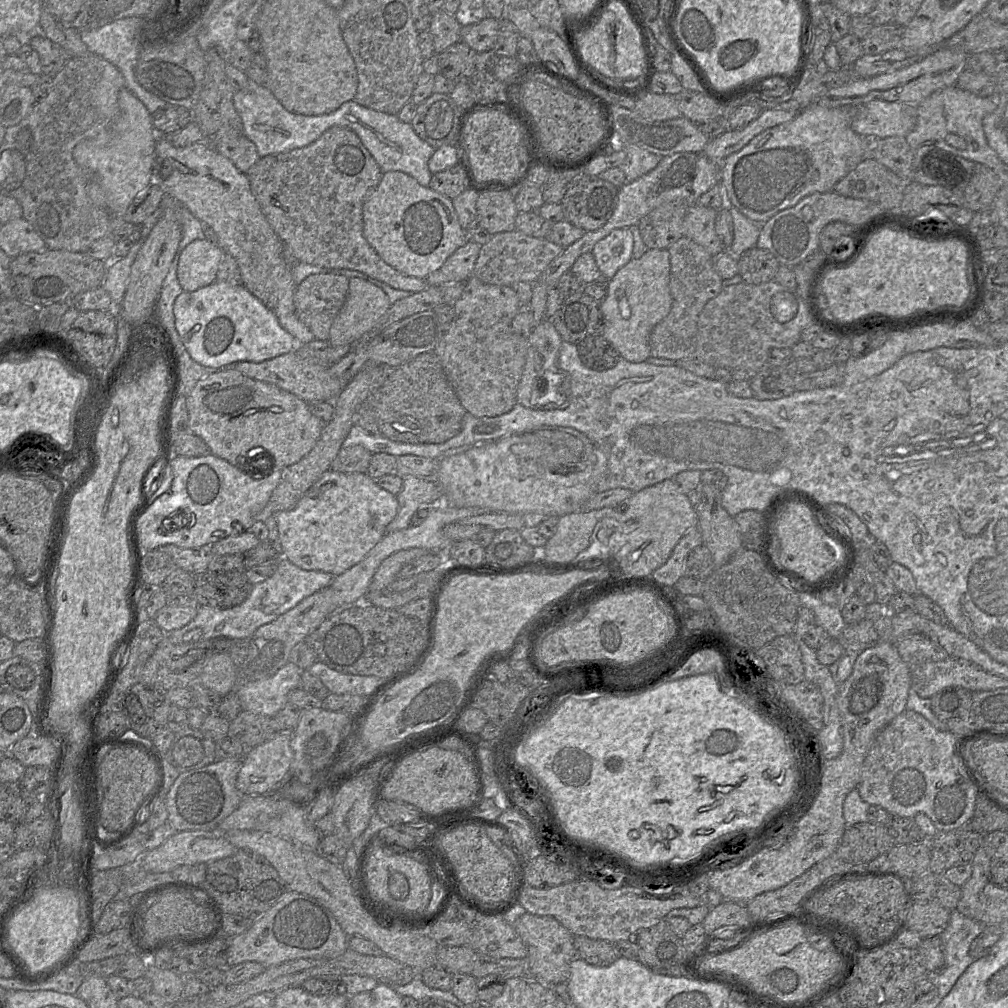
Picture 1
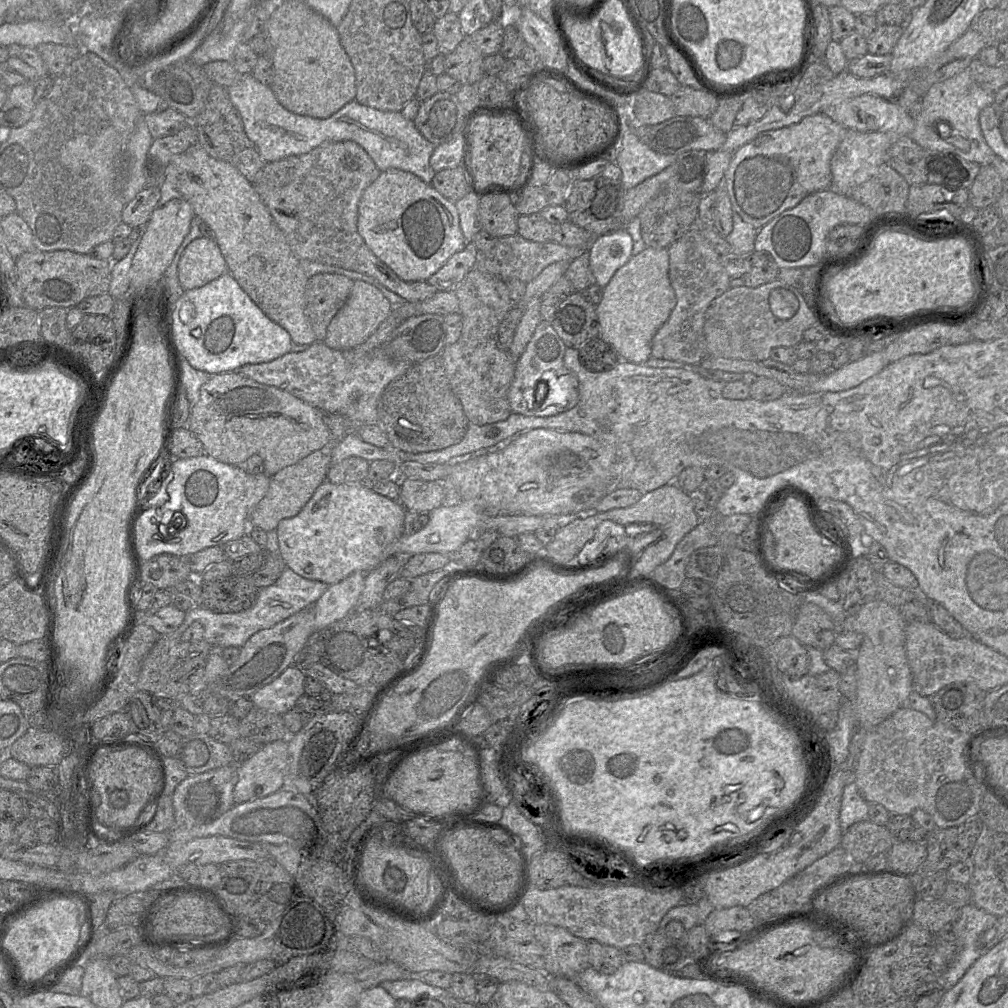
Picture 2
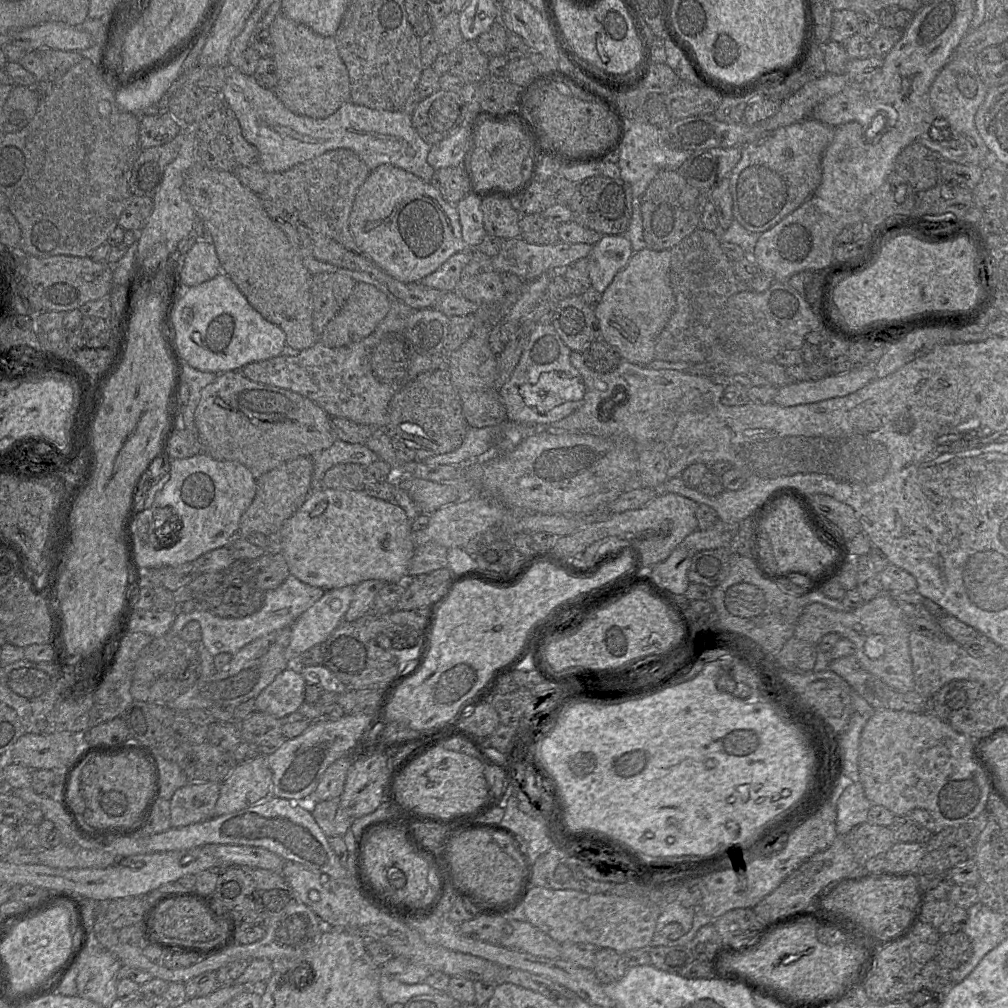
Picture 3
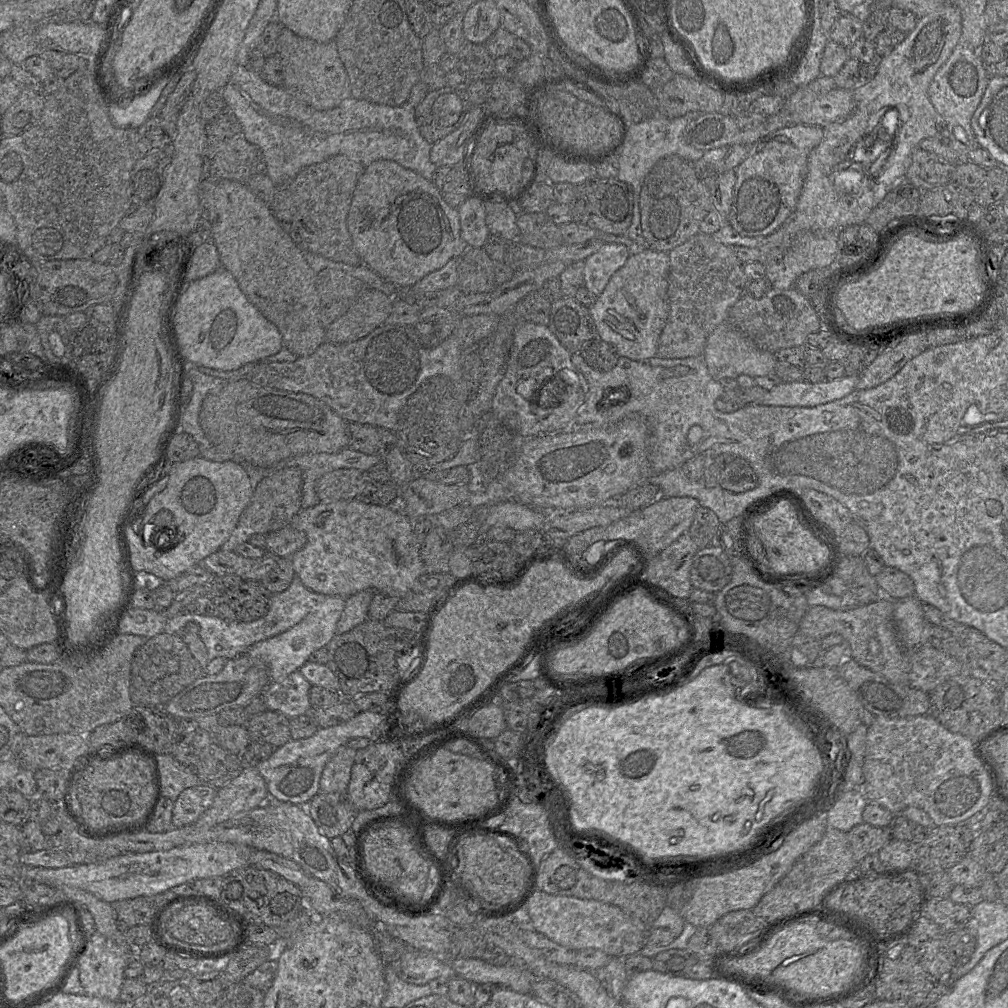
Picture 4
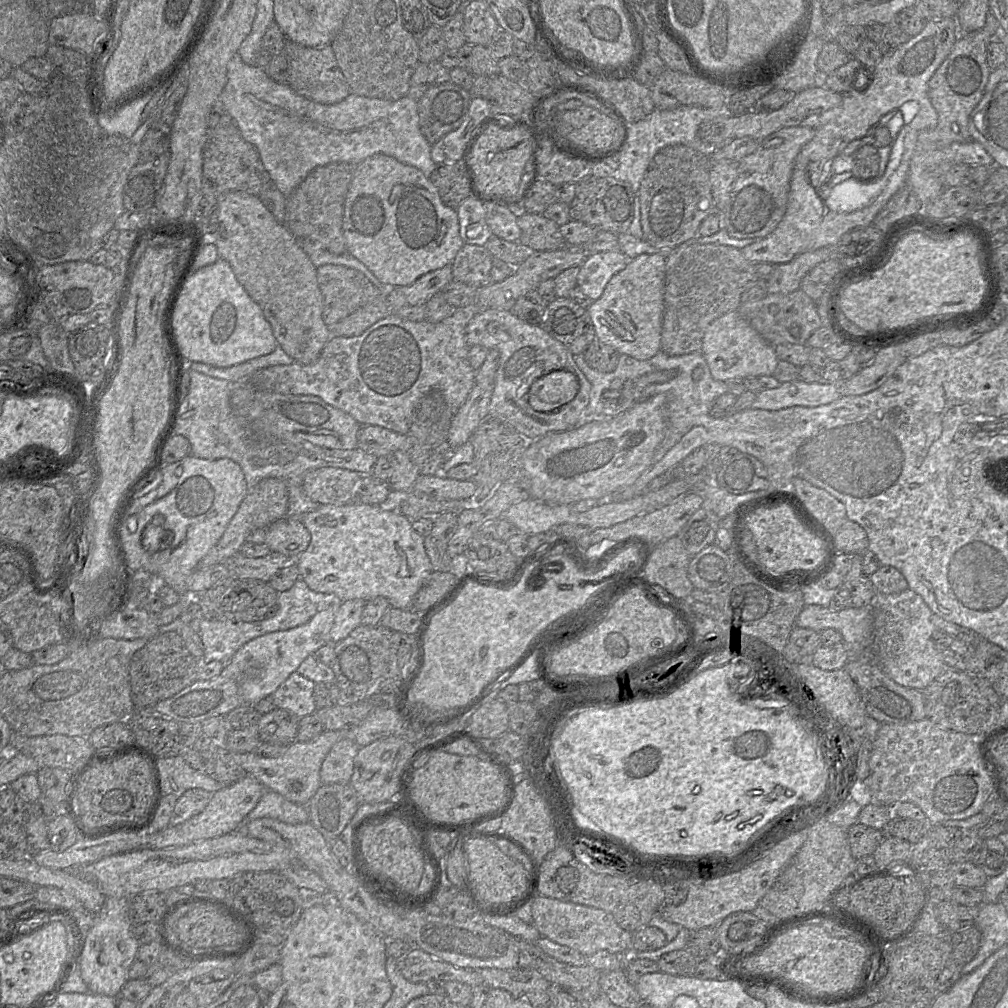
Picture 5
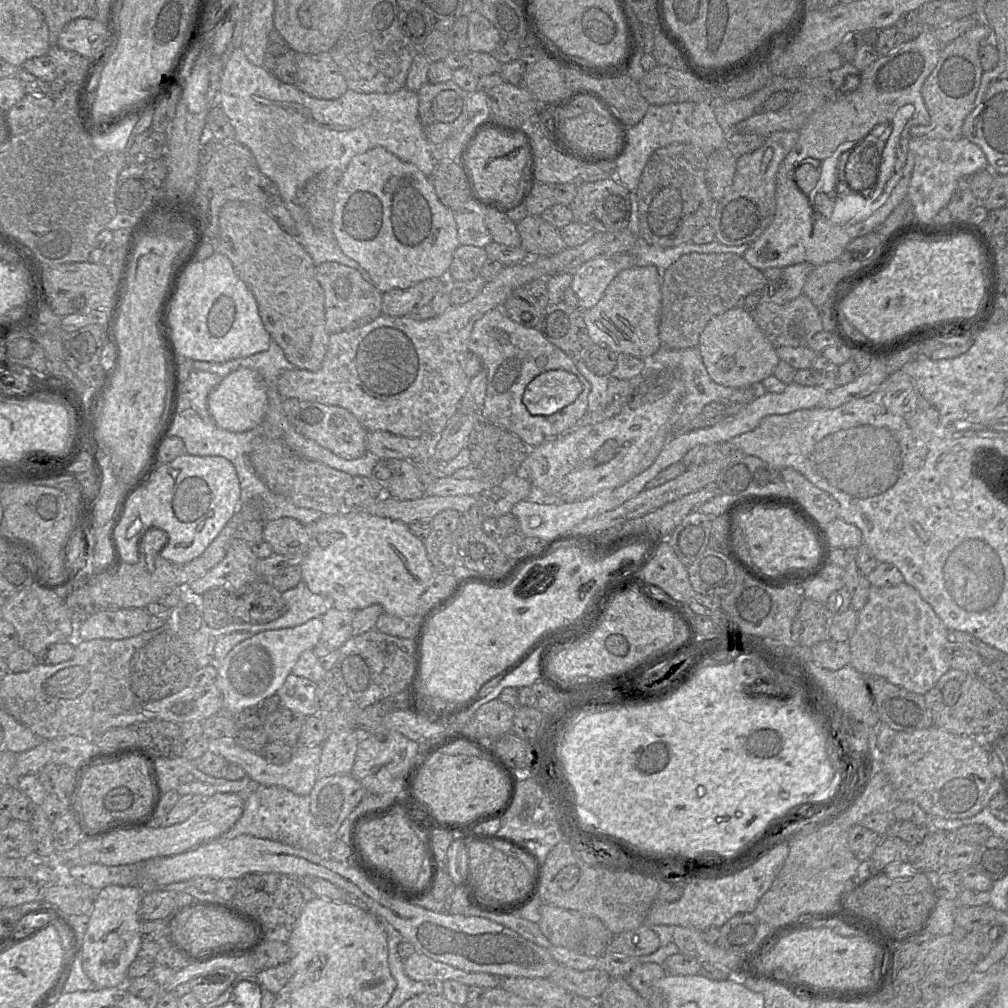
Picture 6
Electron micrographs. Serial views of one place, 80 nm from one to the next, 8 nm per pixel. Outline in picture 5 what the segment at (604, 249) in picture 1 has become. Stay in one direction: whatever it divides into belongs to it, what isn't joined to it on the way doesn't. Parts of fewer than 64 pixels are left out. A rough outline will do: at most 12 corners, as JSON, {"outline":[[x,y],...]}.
{"outline":[[621,251],[589,255],[577,286],[598,300],[610,279],[626,267]]}

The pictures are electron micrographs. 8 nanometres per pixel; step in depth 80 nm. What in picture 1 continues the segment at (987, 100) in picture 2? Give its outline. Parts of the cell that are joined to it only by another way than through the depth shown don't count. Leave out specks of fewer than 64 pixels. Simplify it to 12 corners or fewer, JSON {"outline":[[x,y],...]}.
{"outline":[[956,85],[917,104],[915,170],[934,150],[990,168],[983,119],[996,97]]}

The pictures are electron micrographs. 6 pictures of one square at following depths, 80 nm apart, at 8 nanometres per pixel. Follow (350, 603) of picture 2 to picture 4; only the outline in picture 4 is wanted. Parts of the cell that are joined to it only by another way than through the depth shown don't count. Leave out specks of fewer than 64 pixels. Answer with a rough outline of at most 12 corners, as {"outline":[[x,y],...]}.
{"outline":[[345,598],[245,651],[280,682],[336,634]]}

